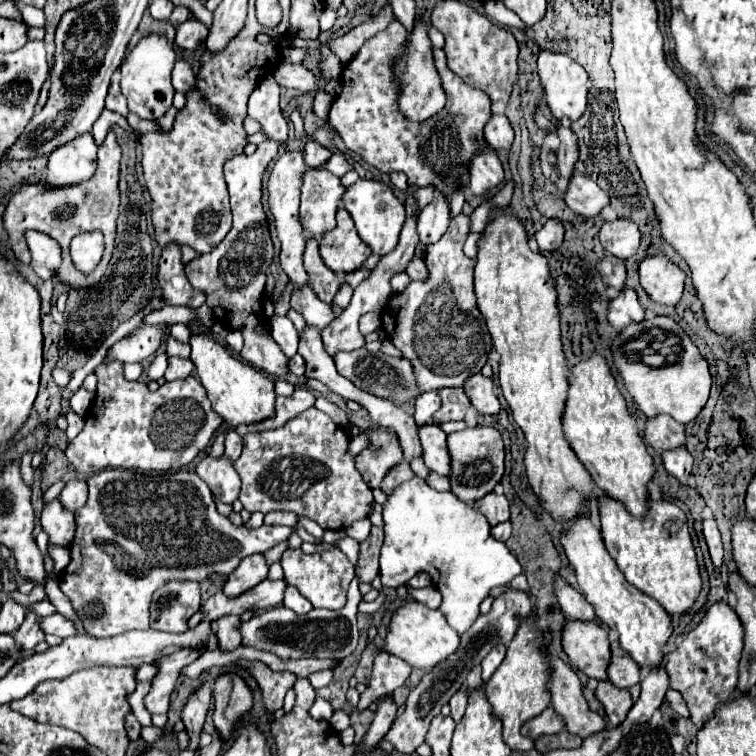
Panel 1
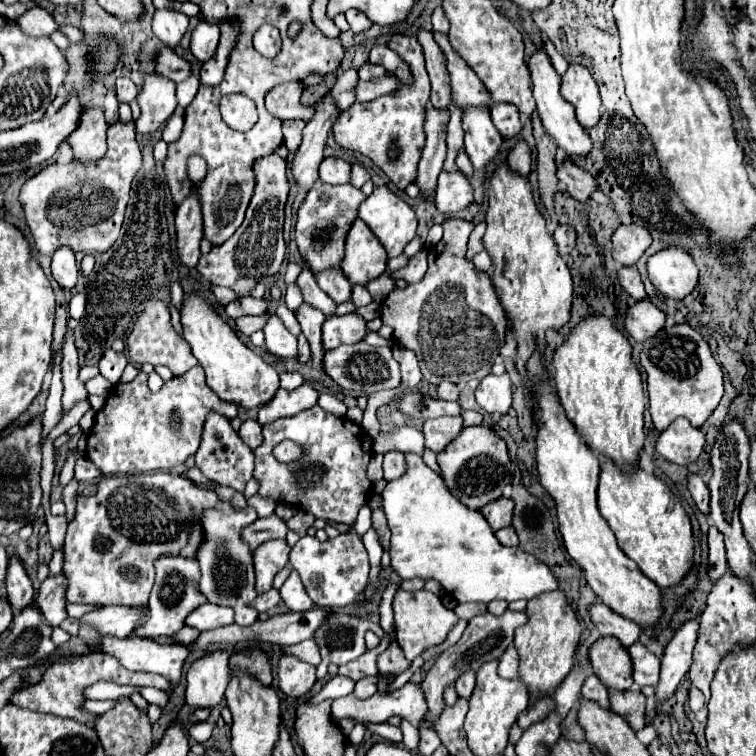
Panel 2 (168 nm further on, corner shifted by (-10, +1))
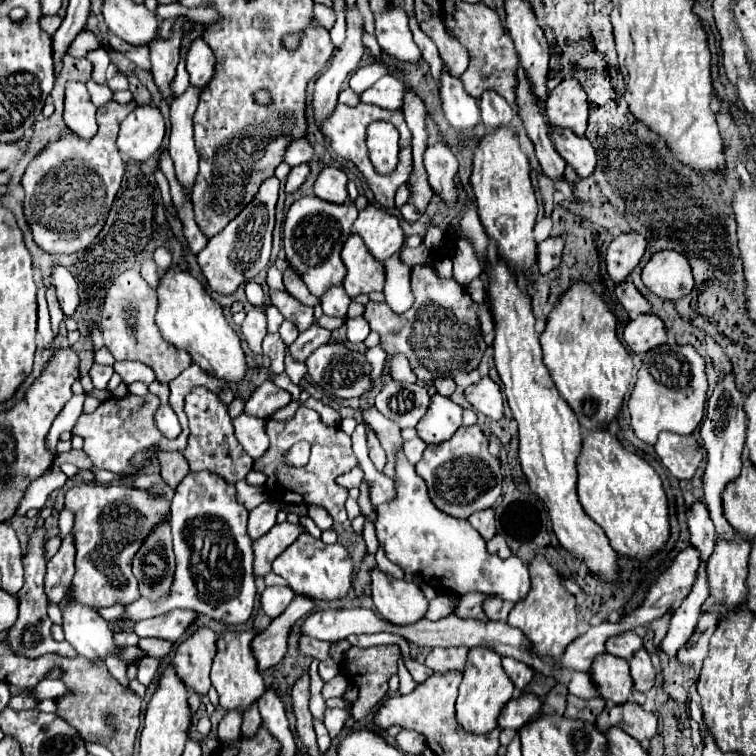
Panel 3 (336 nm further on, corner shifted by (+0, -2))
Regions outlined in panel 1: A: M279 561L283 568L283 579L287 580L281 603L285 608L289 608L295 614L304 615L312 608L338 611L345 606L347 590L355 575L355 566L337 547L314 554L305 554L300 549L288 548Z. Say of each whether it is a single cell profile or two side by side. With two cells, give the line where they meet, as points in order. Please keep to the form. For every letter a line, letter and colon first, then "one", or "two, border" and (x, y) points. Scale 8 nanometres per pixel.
A: two, border (287, 583), (291, 583), (313, 607)

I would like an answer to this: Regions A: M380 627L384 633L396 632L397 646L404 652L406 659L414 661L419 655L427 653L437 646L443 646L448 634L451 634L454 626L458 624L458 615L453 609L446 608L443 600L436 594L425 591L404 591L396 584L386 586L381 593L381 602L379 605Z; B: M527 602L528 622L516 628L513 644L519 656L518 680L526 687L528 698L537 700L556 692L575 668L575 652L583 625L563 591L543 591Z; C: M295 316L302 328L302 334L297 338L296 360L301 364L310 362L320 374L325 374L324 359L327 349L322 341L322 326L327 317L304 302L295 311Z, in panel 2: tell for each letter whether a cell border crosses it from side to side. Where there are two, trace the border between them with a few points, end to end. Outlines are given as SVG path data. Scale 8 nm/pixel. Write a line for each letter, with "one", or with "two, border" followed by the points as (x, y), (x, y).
A: two, border (398, 589), (393, 595), (391, 603), (395, 630)
B: one
C: two, border (302, 334), (308, 343), (309, 361)

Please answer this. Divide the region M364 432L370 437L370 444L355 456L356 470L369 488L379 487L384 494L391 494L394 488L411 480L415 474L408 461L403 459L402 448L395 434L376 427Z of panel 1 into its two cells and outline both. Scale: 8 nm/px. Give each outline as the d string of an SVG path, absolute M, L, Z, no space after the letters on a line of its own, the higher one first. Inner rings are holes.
M375 427L364 432L370 437L370 444L355 456L355 466L369 488L376 489L388 471L403 459L403 452L391 431Z
M402 459L400 463L391 468L386 476L384 476L379 488L382 489L384 494L391 494L391 491L394 491L394 488L400 486L404 481L411 480L414 475L408 461Z

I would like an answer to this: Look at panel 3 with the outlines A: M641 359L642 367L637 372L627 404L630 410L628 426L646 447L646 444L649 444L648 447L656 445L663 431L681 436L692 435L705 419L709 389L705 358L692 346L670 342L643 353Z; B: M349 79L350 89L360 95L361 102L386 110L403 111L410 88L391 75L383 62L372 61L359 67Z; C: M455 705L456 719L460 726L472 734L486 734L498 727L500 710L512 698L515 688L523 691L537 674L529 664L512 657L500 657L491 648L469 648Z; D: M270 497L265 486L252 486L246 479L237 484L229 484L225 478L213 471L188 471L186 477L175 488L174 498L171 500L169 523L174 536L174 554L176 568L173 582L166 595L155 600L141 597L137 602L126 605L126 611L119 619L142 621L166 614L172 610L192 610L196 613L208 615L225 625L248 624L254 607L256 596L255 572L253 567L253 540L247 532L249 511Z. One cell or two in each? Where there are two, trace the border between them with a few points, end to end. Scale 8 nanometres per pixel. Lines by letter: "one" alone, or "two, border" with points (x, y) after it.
A: one
B: two, border (389, 74), (386, 73), (368, 89), (359, 94)
C: two, border (502, 657), (501, 666), (515, 687)
D: two, border (235, 485), (236, 496), (248, 511)

